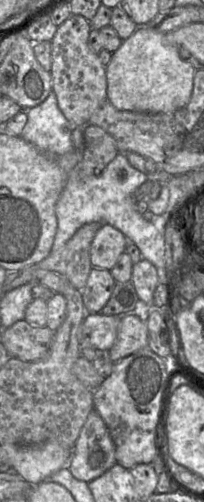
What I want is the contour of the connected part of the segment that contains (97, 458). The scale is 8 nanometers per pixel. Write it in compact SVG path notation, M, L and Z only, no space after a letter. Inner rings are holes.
M93 409L80 431L67 467L76 479L90 482L115 463L115 446L109 430Z

